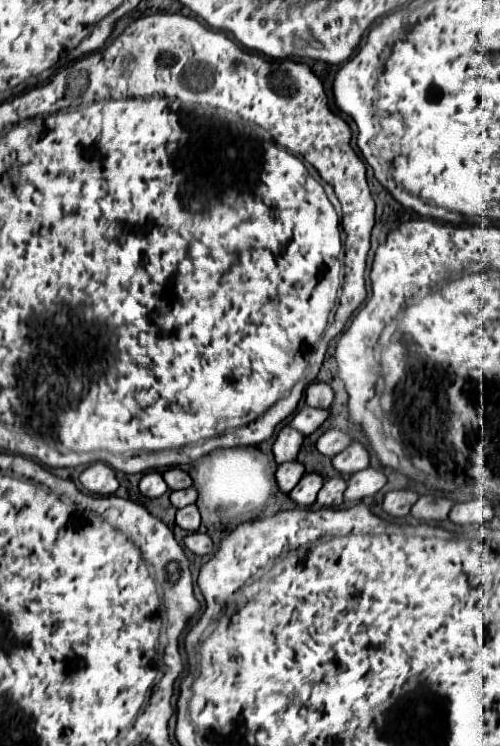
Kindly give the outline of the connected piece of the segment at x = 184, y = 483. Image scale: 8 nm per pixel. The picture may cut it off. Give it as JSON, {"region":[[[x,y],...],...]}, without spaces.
{"region":[[[168,468],[162,476],[164,476],[170,490],[184,490],[184,488],[192,486],[192,478],[180,468]]]}

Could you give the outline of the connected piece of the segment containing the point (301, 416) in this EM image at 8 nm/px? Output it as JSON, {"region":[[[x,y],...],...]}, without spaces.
{"region":[[[304,406],[290,422],[290,426],[294,430],[298,430],[300,434],[304,436],[310,436],[328,416],[328,410],[316,410],[316,408],[310,408],[310,406]]]}

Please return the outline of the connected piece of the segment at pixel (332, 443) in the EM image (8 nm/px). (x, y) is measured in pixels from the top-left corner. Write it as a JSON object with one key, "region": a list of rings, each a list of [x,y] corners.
{"region":[[[328,430],[324,432],[318,442],[316,448],[320,454],[332,458],[336,454],[340,454],[344,448],[348,448],[348,444],[352,444],[352,434],[346,430]]]}

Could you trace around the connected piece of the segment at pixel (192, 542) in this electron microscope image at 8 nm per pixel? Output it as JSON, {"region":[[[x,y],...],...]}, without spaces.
{"region":[[[194,532],[194,534],[188,534],[184,538],[184,544],[190,552],[198,554],[198,556],[206,556],[206,554],[212,554],[214,552],[214,542],[210,536],[206,534],[200,534],[200,532]]]}

